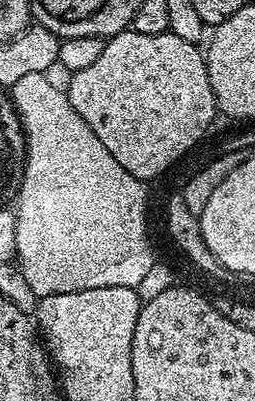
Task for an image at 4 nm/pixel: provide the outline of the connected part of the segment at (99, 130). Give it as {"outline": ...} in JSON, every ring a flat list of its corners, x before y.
{"outline":[[132,29,120,31,106,42,103,53,91,65,72,72,68,78,67,94,75,113,91,125,95,137,107,145,111,157,142,181,163,174,176,159,183,158,208,133,213,118,219,115,202,48,183,41,183,37,175,37,170,30,158,35]]}

